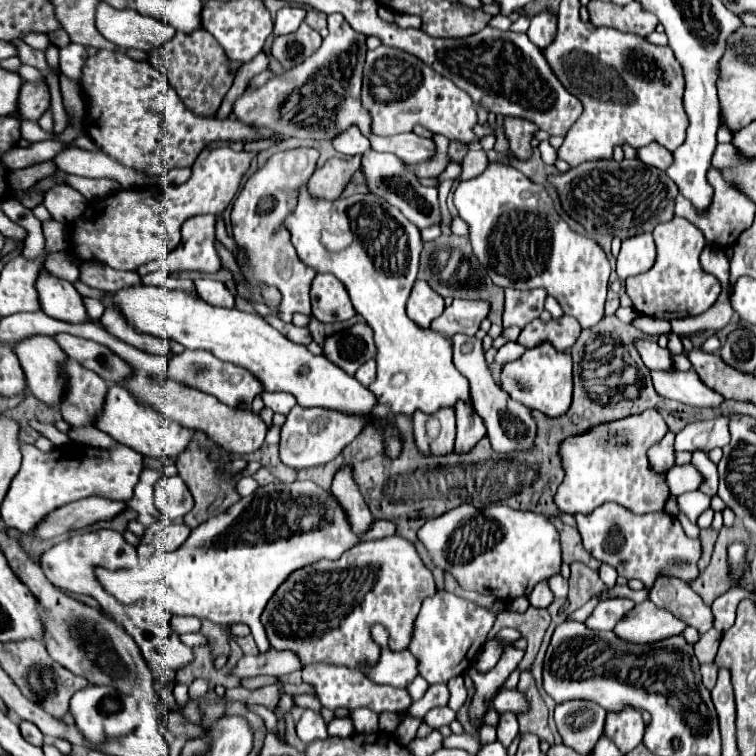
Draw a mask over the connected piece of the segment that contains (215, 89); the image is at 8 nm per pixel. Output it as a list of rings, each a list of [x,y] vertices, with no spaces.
[[[204,27],[190,35],[178,31],[172,41],[150,51],[150,63],[166,75],[182,103],[200,117],[212,117],[232,85],[232,77],[226,71],[226,61],[226,53]]]

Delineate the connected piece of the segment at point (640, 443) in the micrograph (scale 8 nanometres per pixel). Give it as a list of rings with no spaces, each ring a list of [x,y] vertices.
[[[646,409],[624,419],[598,423],[582,435],[566,437],[560,443],[560,459],[564,481],[558,487],[554,501],[564,513],[592,513],[606,501],[620,503],[634,513],[662,511],[668,497],[668,481],[664,473],[656,473],[648,461],[648,449],[656,445],[668,427],[658,409]]]

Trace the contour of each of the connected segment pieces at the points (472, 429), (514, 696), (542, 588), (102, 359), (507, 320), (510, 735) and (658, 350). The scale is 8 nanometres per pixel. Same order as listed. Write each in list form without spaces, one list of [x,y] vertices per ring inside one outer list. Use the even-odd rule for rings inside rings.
[[[458,401],[454,409],[456,409],[456,427],[458,427],[454,453],[472,451],[474,445],[486,435],[486,427],[478,417],[478,413],[474,413],[474,409],[464,401]]]
[[[504,689],[504,691],[500,691],[500,693],[494,697],[492,705],[494,705],[494,709],[496,709],[498,713],[506,713],[506,711],[518,713],[520,709],[522,709],[522,711],[528,709],[524,695],[520,695],[520,693],[514,691],[514,689],[510,689],[510,691]]]
[[[542,581],[542,583],[538,583],[534,589],[532,589],[532,593],[528,595],[528,601],[530,601],[530,605],[534,605],[534,607],[548,607],[550,603],[552,603],[552,591],[548,589],[548,583],[546,581]]]
[[[58,333],[54,339],[70,359],[90,371],[96,371],[108,385],[116,385],[132,373],[132,369],[118,355],[100,343],[70,333]]]
[[[506,289],[504,327],[510,325],[516,325],[520,329],[526,327],[544,311],[544,299],[546,299],[544,289],[528,289],[528,291]]]
[[[500,715],[500,721],[498,721],[498,741],[504,745],[504,747],[510,747],[510,743],[516,739],[518,735],[518,721],[516,721],[516,715]]]
[[[636,341],[636,347],[640,351],[640,357],[642,361],[646,363],[646,367],[650,371],[672,371],[674,369],[674,363],[672,363],[672,353],[670,349],[666,347],[660,347],[658,343],[654,341]]]

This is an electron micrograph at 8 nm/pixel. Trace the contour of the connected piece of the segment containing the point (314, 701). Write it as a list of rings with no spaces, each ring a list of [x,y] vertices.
[[[296,695],[292,698],[297,705],[307,709],[312,709],[316,713],[319,713],[322,708],[318,698],[313,695]]]

